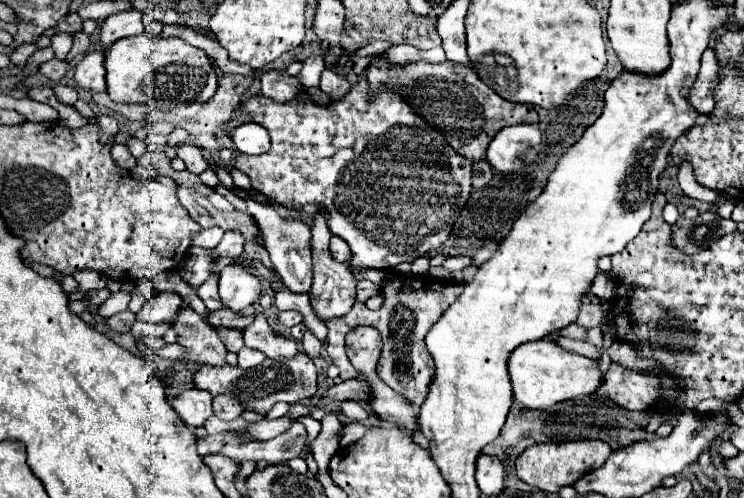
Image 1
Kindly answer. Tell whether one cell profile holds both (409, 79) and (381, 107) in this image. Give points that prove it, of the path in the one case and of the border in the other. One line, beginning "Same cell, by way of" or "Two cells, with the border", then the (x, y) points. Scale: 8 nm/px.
Two cells, with the border (367, 83), (368, 98), (370, 100), (374, 100), (378, 92), (382, 90), (397, 92), (400, 98), (408, 102), (412, 112), (415, 113)

